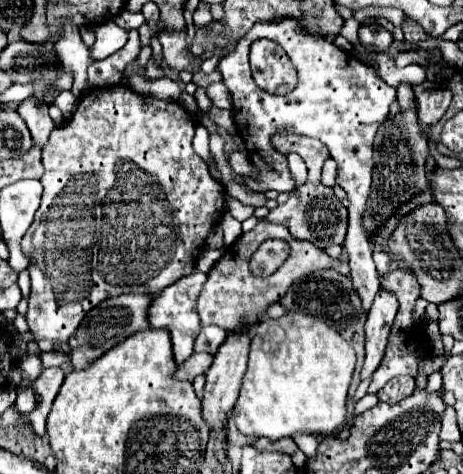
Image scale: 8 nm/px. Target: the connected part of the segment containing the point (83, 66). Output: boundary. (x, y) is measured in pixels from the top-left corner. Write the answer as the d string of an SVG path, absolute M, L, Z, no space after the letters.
M67 23L53 49L59 53L59 63L63 71L71 71L75 75L71 93L79 99L87 89L87 69L95 61L91 59L91 47L83 43L77 27Z

